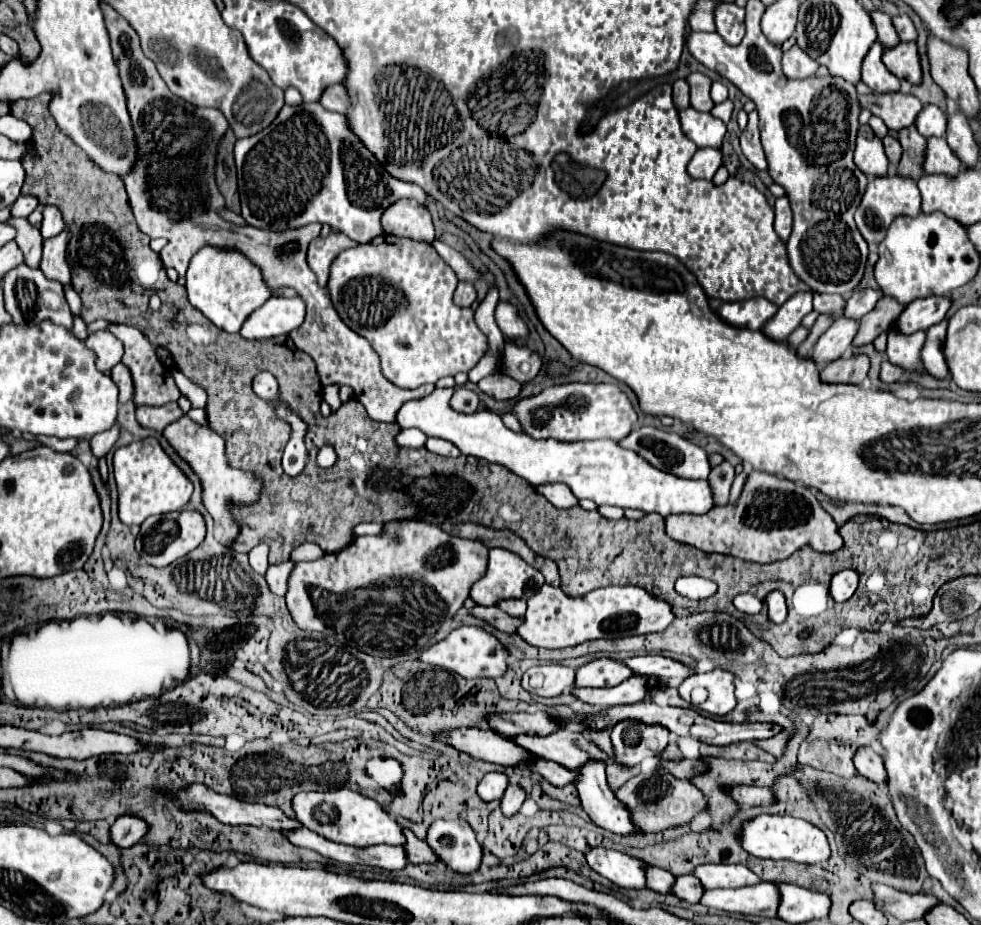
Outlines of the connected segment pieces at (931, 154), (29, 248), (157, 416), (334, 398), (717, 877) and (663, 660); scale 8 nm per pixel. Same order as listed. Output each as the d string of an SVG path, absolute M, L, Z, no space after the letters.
M929 137L923 155L923 173L957 175L961 169L959 157L943 137Z
M11 217L7 223L11 227L15 227L15 231L17 231L15 241L17 241L19 249L25 255L25 263L33 265L33 267L39 267L39 261L41 261L41 241L43 241L39 229L33 227L23 217Z
M170 402L169 405L161 405L161 407L151 407L151 405L139 405L137 407L137 421L143 427L155 429L155 431L163 431L171 421L179 419L183 415L181 407Z
M333 383L333 385L327 385L327 387L323 387L323 399L331 405L331 409L335 411L335 409L339 409L339 405L341 405L341 401L339 401L339 383Z
M699 865L695 877L703 881L707 889L725 889L725 887L747 887L761 883L751 869L745 865Z
M663 655L629 657L629 659L625 659L625 665L631 667L633 673L669 681L669 685L673 685L673 687L677 687L685 677L689 677L693 673L691 665L675 661L671 657L663 657Z

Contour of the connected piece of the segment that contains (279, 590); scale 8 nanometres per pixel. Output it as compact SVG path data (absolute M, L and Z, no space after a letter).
M285 561L285 563L279 563L279 565L269 565L269 569L265 573L265 579L267 579L269 589L275 595L285 595L285 591L287 591L287 577L289 577L291 569L293 569L291 561Z

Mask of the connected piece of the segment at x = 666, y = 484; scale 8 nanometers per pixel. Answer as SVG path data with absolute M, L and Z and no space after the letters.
M435 389L431 395L407 401L399 413L401 429L417 427L427 437L441 437L459 447L463 455L473 455L489 463L499 463L515 475L527 479L531 485L565 483L577 499L591 499L597 505L617 505L623 509L641 509L645 513L707 513L713 507L711 489L707 481L681 479L671 473L651 467L635 451L619 447L615 441L557 441L533 439L527 433L507 429L501 417L489 409L473 413L459 413L449 405L451 389Z

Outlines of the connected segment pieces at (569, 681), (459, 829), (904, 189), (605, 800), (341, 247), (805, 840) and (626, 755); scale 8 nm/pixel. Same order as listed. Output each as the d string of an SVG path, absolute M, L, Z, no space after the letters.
M551 663L551 665L537 665L525 671L521 685L531 695L555 697L555 695L561 695L563 691L569 691L573 687L573 681L575 681L573 667Z
M437 819L427 831L427 843L451 871L473 873L481 865L481 845L465 819Z
M899 173L895 175L885 175L885 177L869 177L867 183L867 191L861 199L861 205L855 211L855 223L861 231L861 235L865 237L865 241L869 245L877 245L887 231L887 225L891 225L891 221L897 215L917 215L921 211L921 195L917 189L917 183L911 177L903 177Z
M589 761L579 769L579 781L575 787L581 797L581 805L595 825L617 833L617 835L637 835L641 829L633 823L629 809L615 797L605 779L605 763Z
M331 231L327 237L315 237L309 243L307 263L309 263L311 271L317 275L317 281L321 287L327 285L329 265L339 255L339 251L345 251L345 249L355 247L355 245L359 245L359 243L349 239L347 235L343 235L339 231Z
M759 815L743 825L743 849L765 859L787 859L795 863L817 865L831 857L827 835L809 821L795 819L791 815Z
M623 719L611 731L615 759L637 765L645 757L655 757L667 747L669 731L663 725L645 725L641 721Z

